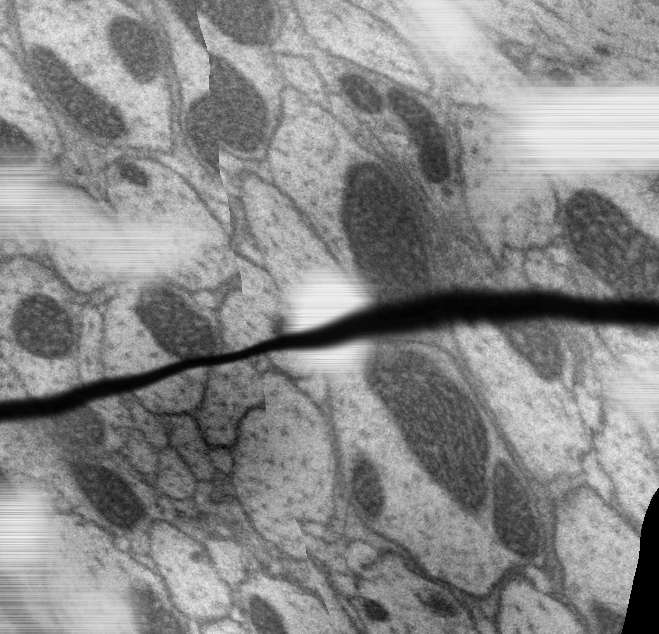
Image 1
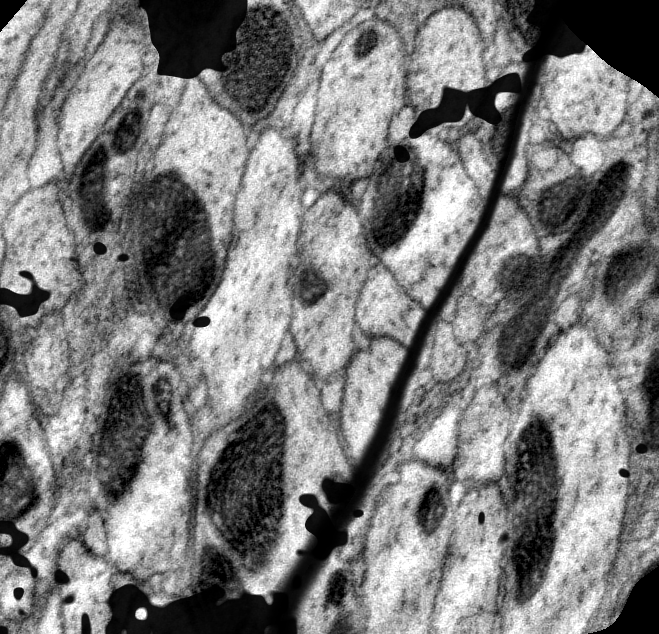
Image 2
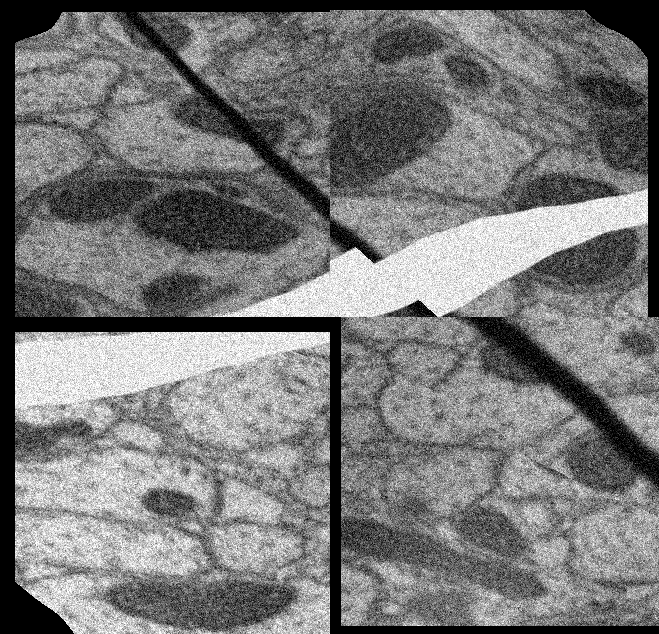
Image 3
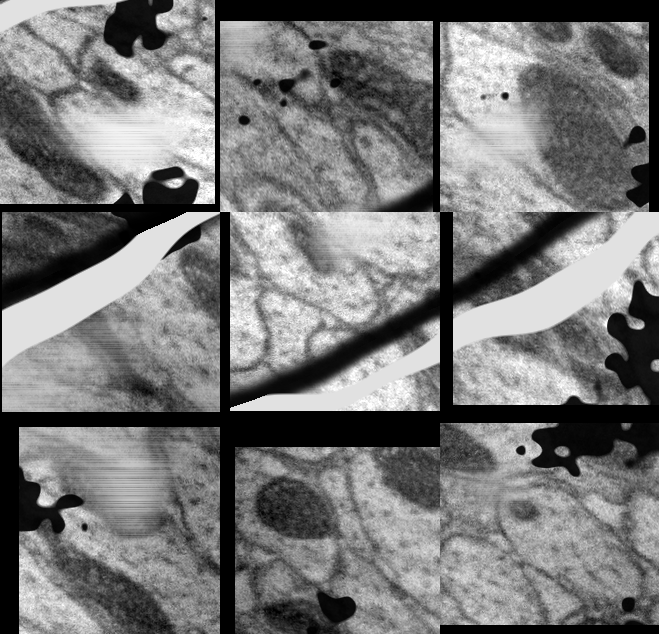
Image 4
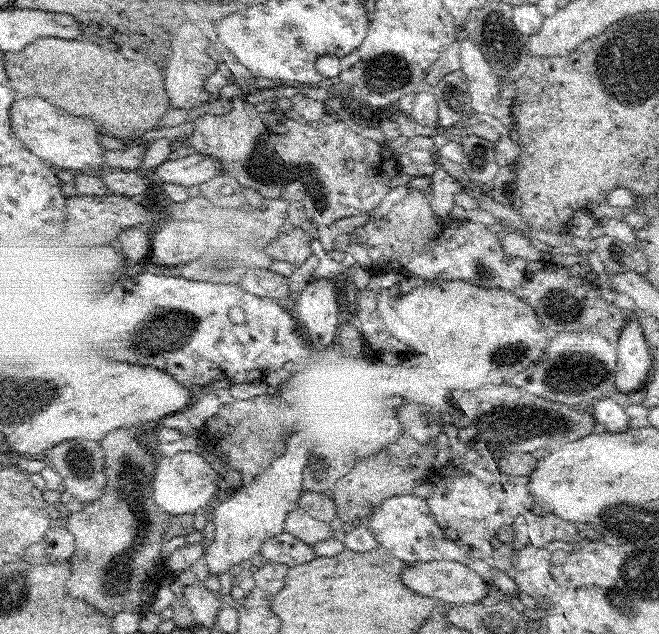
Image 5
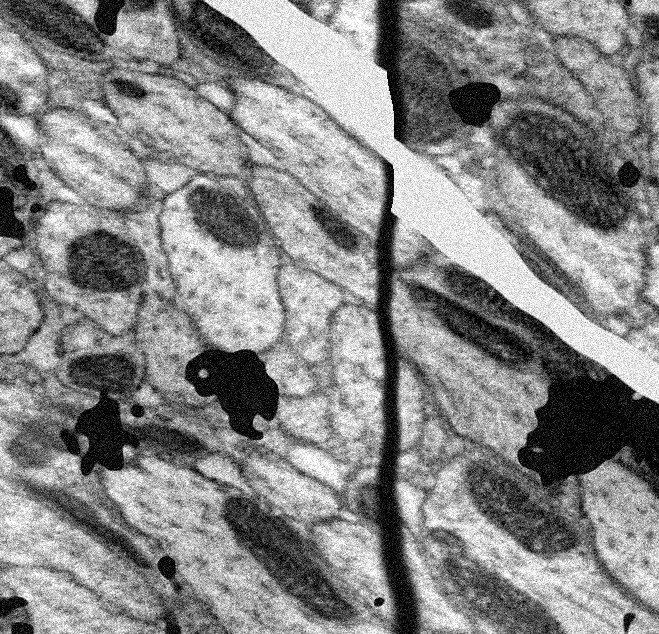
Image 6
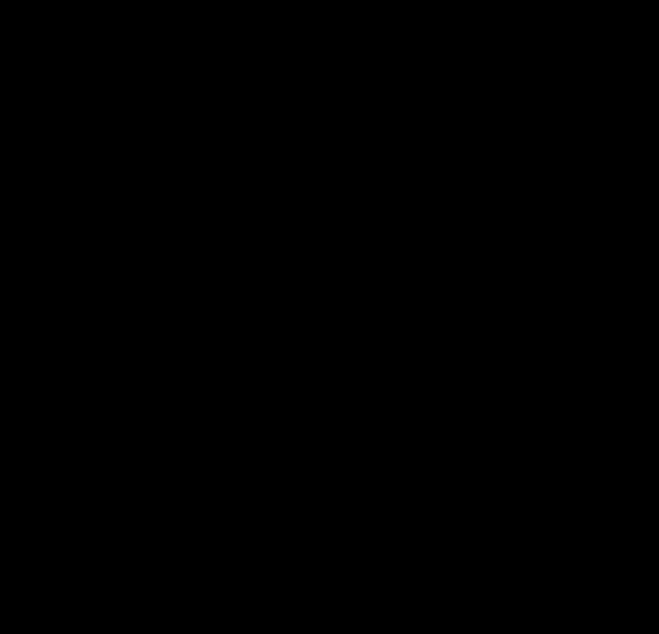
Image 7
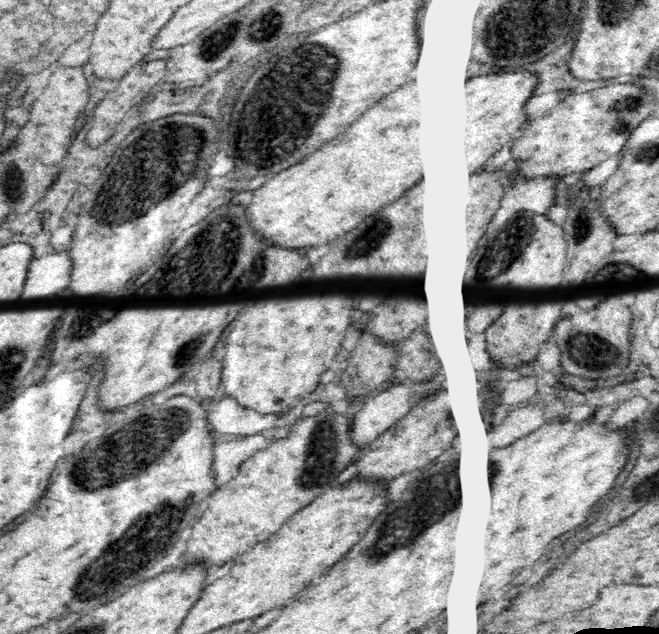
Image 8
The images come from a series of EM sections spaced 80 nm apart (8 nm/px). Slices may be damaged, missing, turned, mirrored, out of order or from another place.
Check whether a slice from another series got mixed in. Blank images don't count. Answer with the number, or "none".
5

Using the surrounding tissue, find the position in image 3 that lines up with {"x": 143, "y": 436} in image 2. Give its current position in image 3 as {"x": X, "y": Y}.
{"x": 227, "y": 135}

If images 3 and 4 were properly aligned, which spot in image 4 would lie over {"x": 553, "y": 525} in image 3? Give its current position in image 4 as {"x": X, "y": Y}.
{"x": 258, "y": 578}

